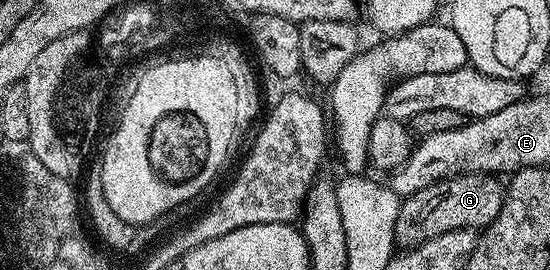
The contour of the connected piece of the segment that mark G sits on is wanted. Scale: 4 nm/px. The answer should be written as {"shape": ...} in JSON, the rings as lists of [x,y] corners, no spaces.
{"shape":[[[469,172],[449,180],[438,180],[433,186],[425,186],[425,190],[417,190],[417,194],[406,197],[398,205],[395,214],[396,245],[406,250],[417,247],[421,242],[429,242],[429,238],[437,238],[437,234],[445,234],[449,230],[482,230],[493,222],[493,218],[497,218],[504,191],[504,181],[498,175],[486,172]]]}

